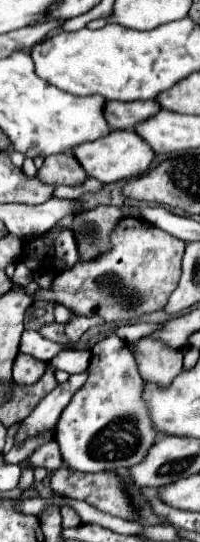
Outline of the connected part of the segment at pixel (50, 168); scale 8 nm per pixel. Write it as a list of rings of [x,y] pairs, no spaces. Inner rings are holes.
[[[59,153],[49,155],[45,159],[43,167],[37,171],[37,179],[51,187],[57,187],[57,185],[81,185],[87,179],[87,175],[73,155]]]

